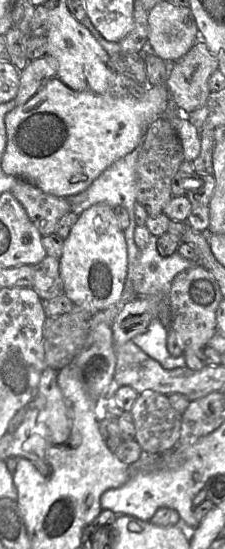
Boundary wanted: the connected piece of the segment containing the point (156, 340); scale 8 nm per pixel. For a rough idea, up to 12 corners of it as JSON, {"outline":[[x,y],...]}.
{"outline":[[158,317],[131,340],[165,369],[186,366],[166,347],[168,328]]}

